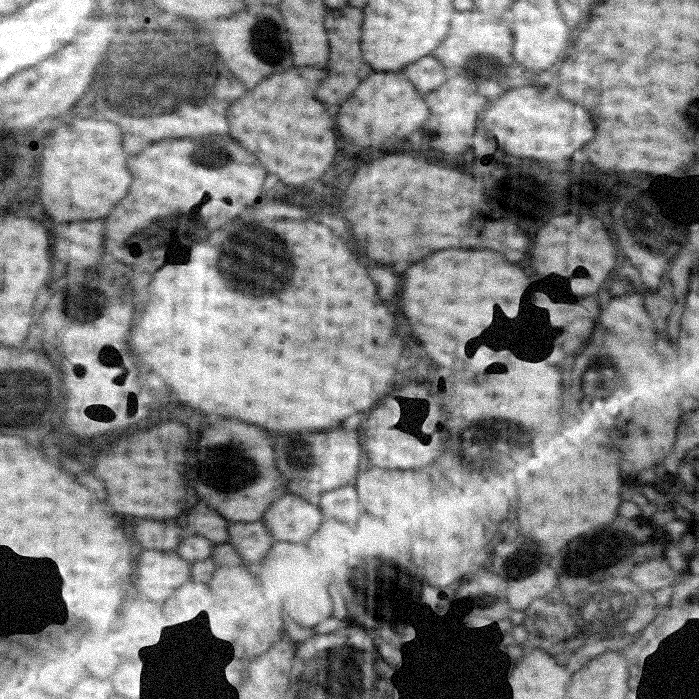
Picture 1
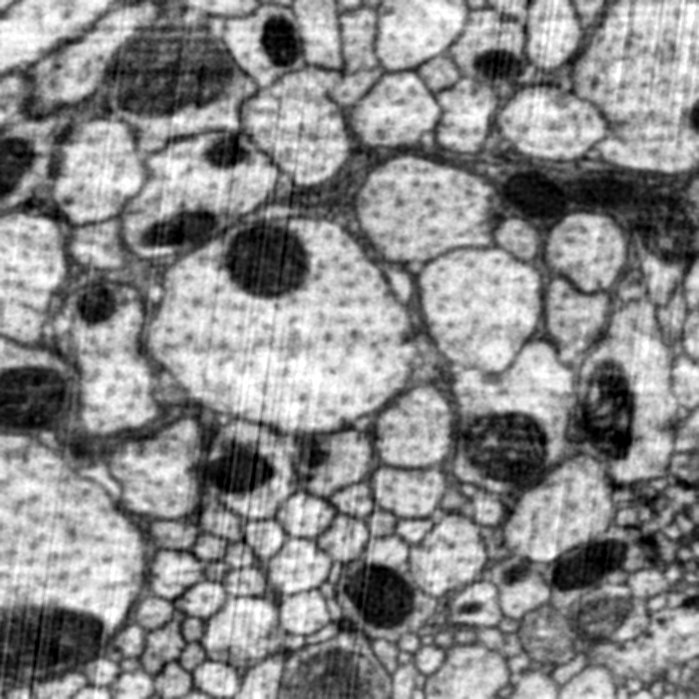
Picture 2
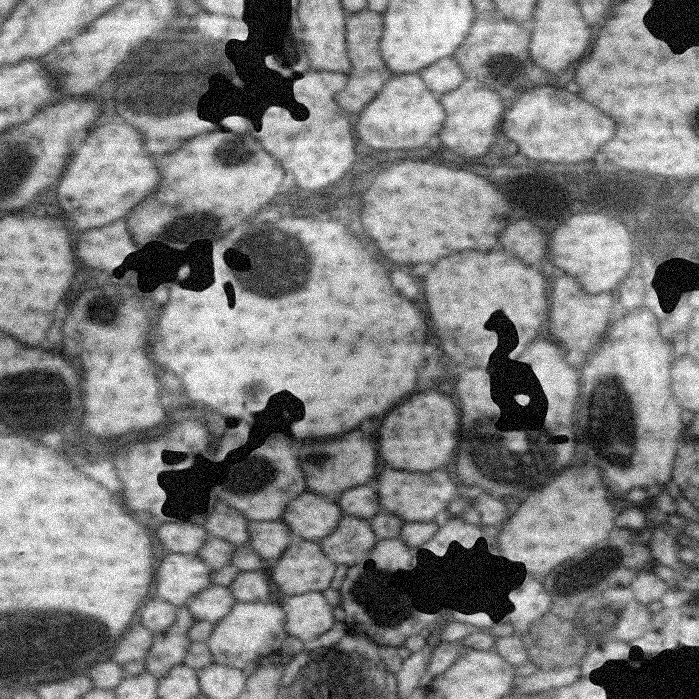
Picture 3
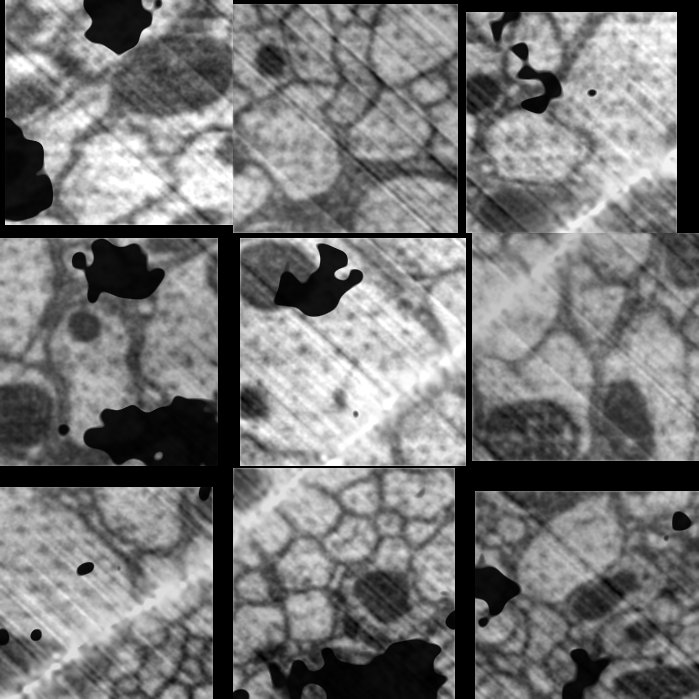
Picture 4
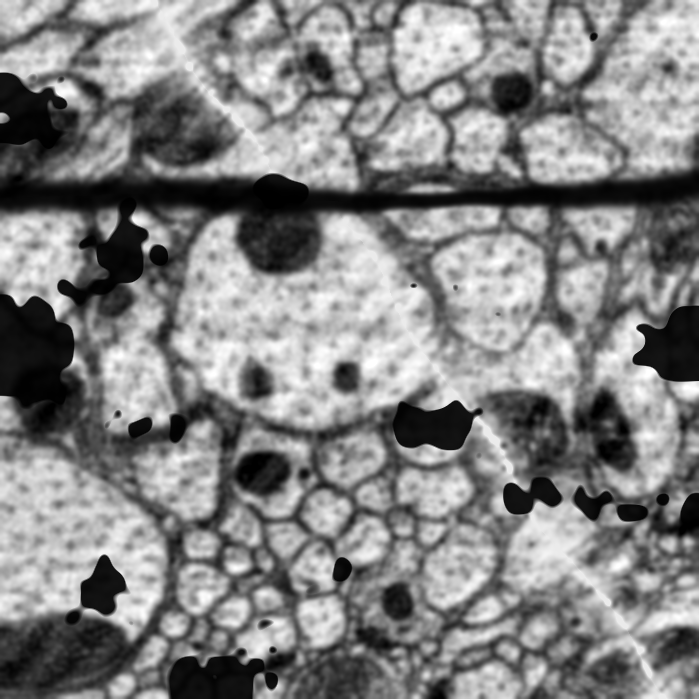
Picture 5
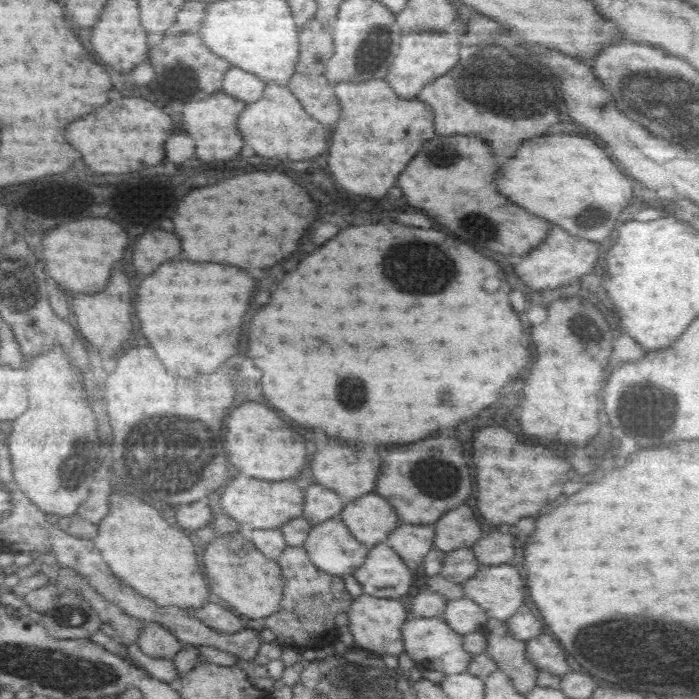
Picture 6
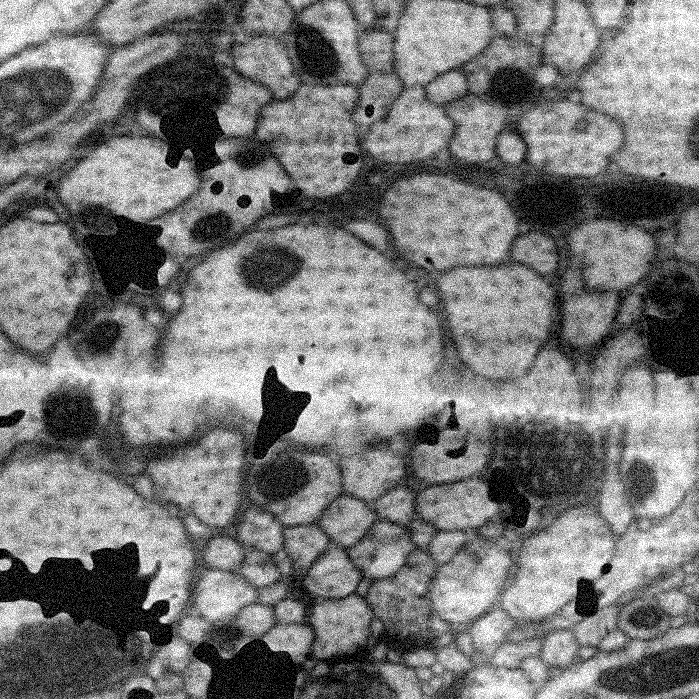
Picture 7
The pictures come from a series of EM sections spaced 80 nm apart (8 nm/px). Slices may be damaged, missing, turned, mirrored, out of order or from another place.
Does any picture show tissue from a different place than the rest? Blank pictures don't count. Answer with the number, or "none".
none

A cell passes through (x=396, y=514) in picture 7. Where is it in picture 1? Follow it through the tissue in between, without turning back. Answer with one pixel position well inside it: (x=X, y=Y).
(x=345, y=505)

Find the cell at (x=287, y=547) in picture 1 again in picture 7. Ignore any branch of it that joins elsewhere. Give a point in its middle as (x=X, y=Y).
(x=332, y=576)

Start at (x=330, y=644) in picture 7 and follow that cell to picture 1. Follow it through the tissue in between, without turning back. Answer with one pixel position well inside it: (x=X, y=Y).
(x=309, y=604)

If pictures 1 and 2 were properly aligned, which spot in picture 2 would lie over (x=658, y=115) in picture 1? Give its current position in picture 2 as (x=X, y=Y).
(x=665, y=112)

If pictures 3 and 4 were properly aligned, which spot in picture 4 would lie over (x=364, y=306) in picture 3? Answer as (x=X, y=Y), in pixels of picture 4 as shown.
(x=363, y=317)

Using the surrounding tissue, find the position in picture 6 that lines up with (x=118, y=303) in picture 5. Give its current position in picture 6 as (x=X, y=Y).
(x=583, y=323)

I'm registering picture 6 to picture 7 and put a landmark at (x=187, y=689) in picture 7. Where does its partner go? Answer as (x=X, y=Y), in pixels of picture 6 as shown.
(x=524, y=689)

